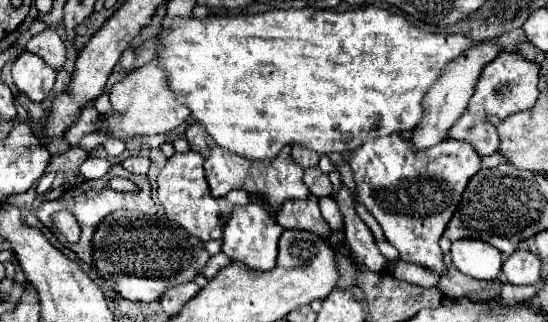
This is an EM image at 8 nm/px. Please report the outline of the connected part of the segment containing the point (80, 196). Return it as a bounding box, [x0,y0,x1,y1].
[37,165,157,265]

